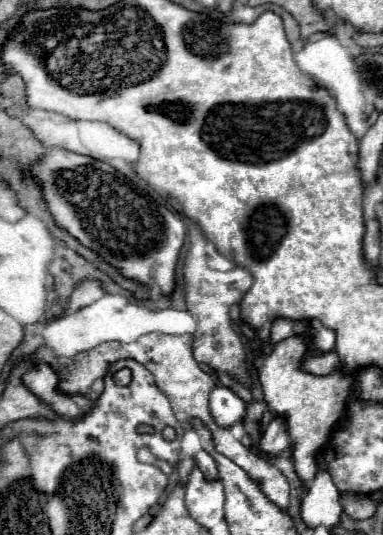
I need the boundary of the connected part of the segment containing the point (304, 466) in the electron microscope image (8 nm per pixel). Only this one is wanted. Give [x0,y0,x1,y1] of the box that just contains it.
[256,337,352,485]

